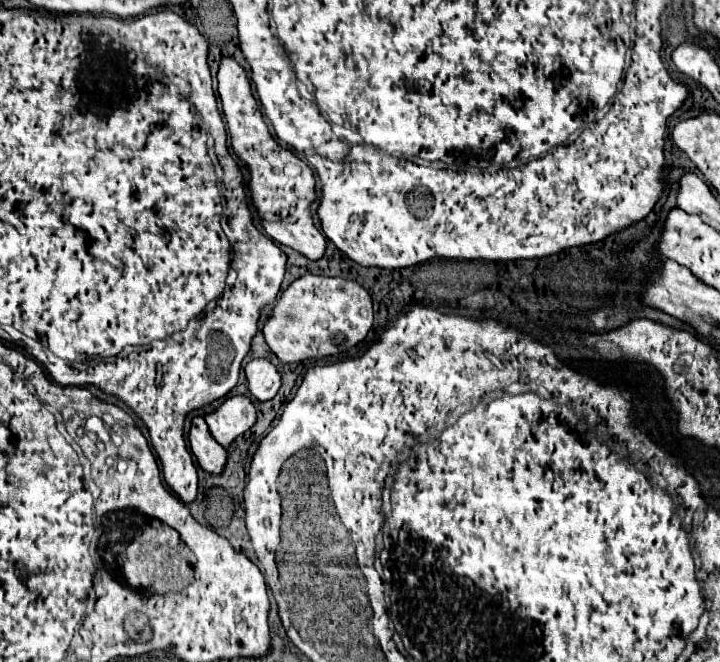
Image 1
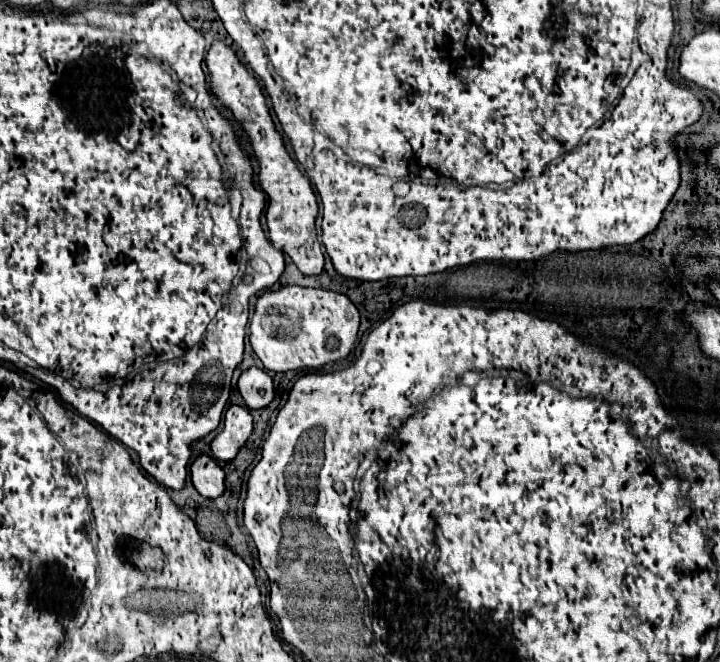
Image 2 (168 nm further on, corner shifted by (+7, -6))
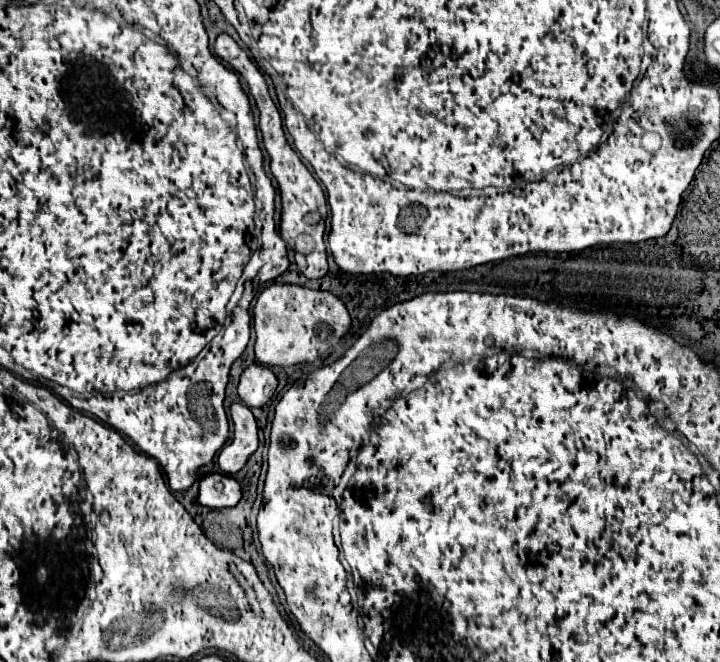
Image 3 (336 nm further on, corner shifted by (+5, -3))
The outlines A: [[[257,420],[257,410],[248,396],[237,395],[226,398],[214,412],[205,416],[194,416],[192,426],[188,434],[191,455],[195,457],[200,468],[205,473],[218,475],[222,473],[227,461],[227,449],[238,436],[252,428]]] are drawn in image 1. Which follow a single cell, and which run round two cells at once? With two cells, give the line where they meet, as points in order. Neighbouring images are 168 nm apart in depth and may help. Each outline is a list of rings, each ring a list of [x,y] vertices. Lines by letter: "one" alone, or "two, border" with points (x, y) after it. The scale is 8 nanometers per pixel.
A: two, border (204, 417), (204, 421), (211, 434), (226, 449)

